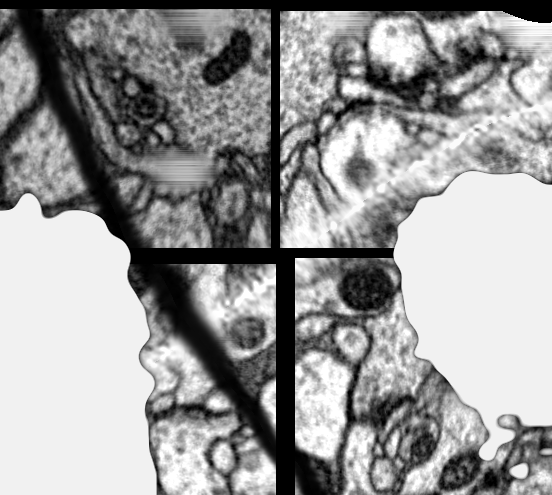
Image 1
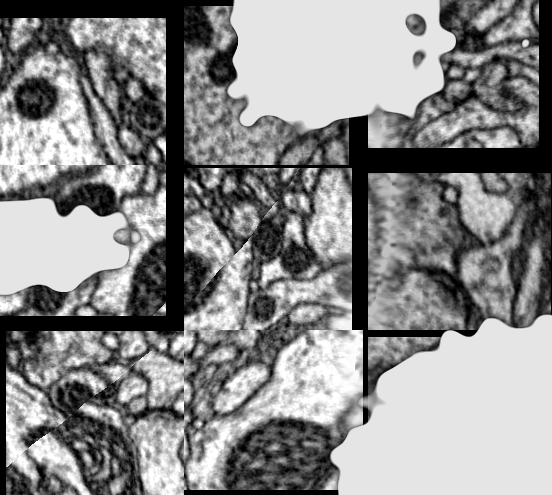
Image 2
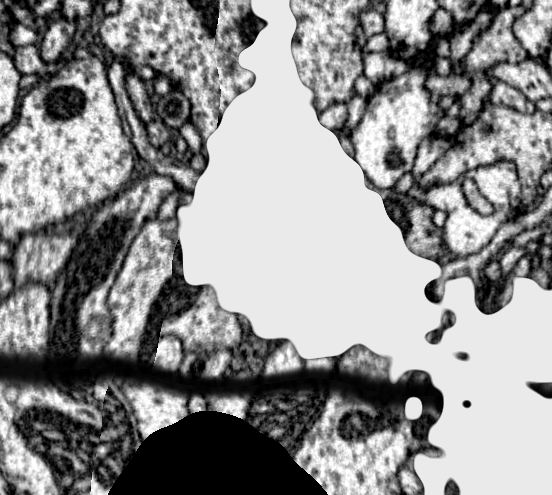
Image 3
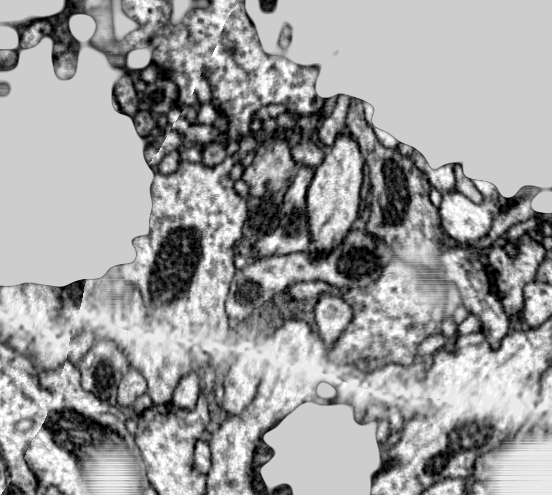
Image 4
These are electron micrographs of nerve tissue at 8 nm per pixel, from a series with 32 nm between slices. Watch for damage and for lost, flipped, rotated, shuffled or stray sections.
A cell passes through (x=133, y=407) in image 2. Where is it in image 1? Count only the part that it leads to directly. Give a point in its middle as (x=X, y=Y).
(x=163, y=405)

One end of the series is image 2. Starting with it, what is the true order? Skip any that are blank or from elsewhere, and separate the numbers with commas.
2, 1, 3, 4

